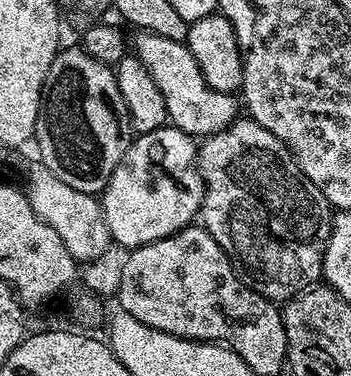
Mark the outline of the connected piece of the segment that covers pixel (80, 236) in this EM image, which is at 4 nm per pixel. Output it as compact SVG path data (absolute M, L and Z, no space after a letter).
M33 161L28 167L23 187L33 211L57 232L76 262L88 263L102 258L102 253L106 251L111 241L111 233L107 230L103 207L96 196L61 183L40 161Z

